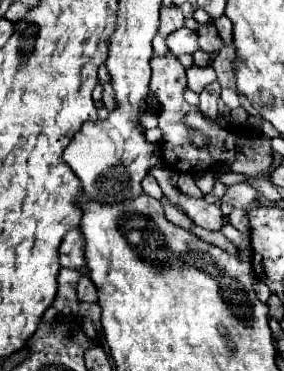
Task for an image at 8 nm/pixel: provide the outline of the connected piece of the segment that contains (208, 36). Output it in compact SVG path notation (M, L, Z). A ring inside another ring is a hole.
M199 26L199 46L205 52L219 52L225 44L219 38L219 32L215 26Z

